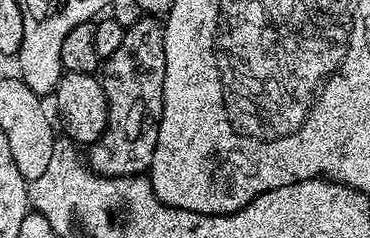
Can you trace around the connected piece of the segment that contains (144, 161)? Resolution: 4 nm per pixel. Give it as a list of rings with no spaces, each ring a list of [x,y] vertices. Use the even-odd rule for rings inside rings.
[[[140,17],[123,33],[123,45],[99,67],[107,97],[107,125],[94,143],[88,144],[87,166],[108,179],[145,175],[155,157],[159,125],[163,117],[165,80],[165,29],[156,18]]]

